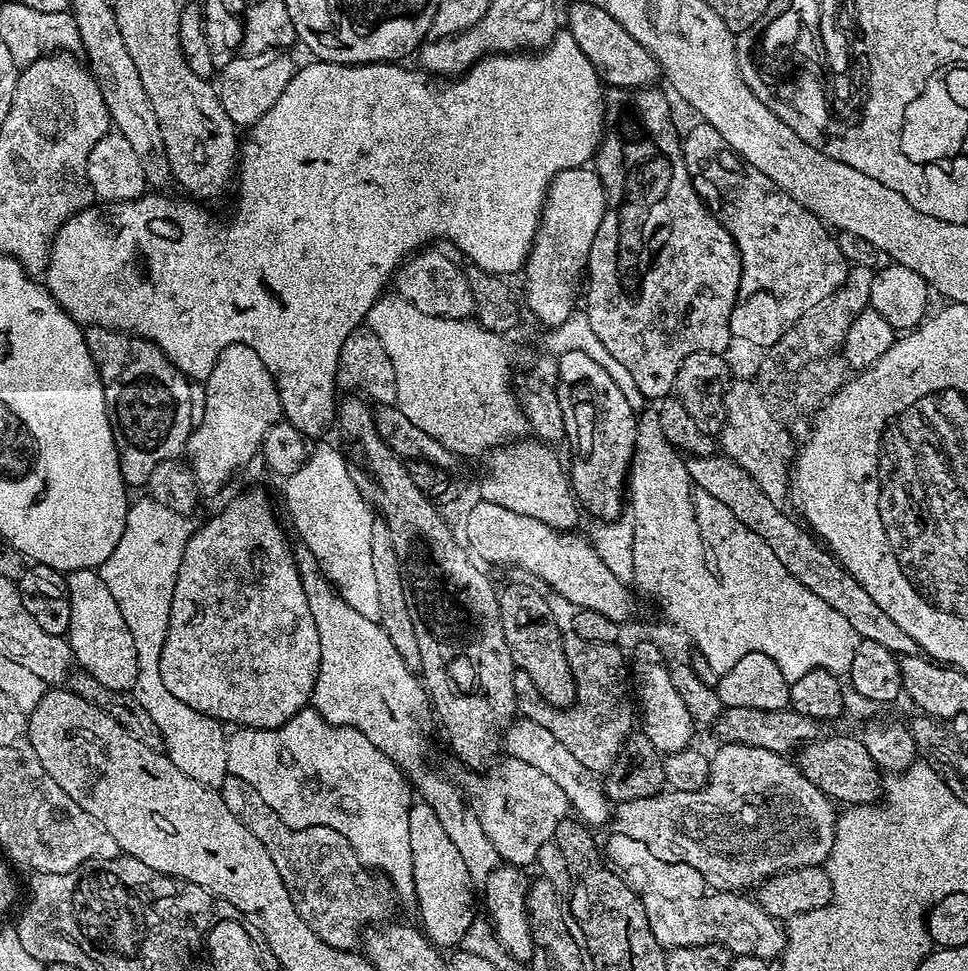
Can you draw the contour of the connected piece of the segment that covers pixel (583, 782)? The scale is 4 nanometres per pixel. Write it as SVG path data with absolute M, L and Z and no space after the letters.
M513 719L503 729L502 748L511 759L535 766L537 770L542 770L542 774L546 774L546 778L554 781L562 790L562 794L566 794L571 811L585 825L604 824L607 820L609 823L610 801L604 794L601 777L586 770L586 766L582 766L582 762L578 762L578 758L574 758L574 754L570 754L570 750L566 750L566 746L562 746L562 742L558 742L558 738L550 734L550 730L546 730L546 726L538 726L538 722L533 720Z

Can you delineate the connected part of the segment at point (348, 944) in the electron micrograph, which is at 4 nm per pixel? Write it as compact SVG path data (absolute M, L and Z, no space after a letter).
M230 774L218 791L222 802L226 802L226 810L262 842L274 866L278 866L278 874L282 874L294 910L322 942L331 948L355 949L365 926L389 919L394 893L387 879L360 863L358 854L340 830L330 830L326 826L301 829L286 826L246 778Z

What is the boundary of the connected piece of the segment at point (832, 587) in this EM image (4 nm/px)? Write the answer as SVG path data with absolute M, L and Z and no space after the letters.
M694 456L687 461L688 473L694 478L706 494L714 494L738 522L742 522L750 530L754 530L763 541L767 542L770 550L777 555L778 562L785 566L790 574L797 578L806 589L813 591L822 602L829 603L838 614L850 623L851 633L859 639L881 643L886 649L897 656L919 655L919 644L902 626L896 622L880 606L870 594L866 593L862 584L837 562L823 545L799 522L794 522L785 516L779 505L770 501L752 478L728 456Z

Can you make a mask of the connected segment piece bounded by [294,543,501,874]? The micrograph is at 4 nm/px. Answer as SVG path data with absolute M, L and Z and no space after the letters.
M297 543L294 548L298 574L302 578L302 586L306 590L306 598L310 602L310 614L314 614L314 626L318 626L318 642L320 643L320 665L312 691L311 707L316 709L321 718L334 726L348 726L358 730L386 754L408 777L408 783L418 793L419 799L427 803L438 814L438 819L446 828L447 837L464 853L466 866L473 874L488 874L501 863L501 858L494 850L494 842L486 838L486 830L482 830L482 822L476 812L470 807L465 793L460 792L436 768L424 764L424 755L428 752L428 744L424 741L424 724L420 715L426 708L426 689L418 679L417 673L402 662L402 654L394 650L394 642L390 642L390 634L380 624L379 620L365 618L358 614L336 593L332 583L324 577L324 572L318 566L314 554L305 544Z

